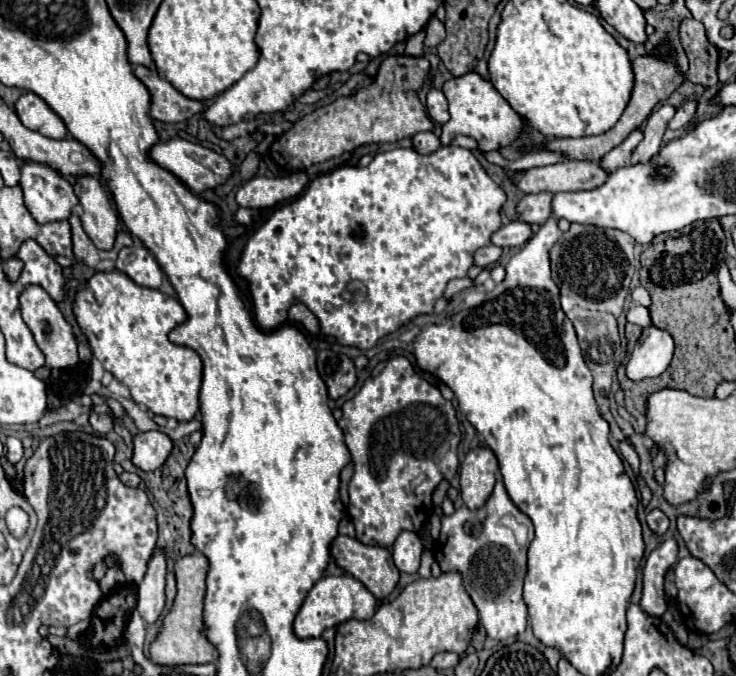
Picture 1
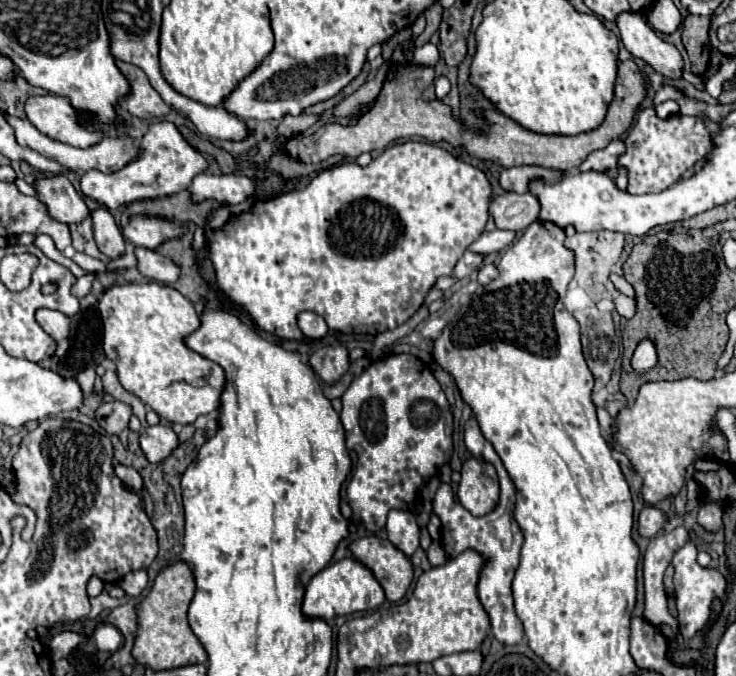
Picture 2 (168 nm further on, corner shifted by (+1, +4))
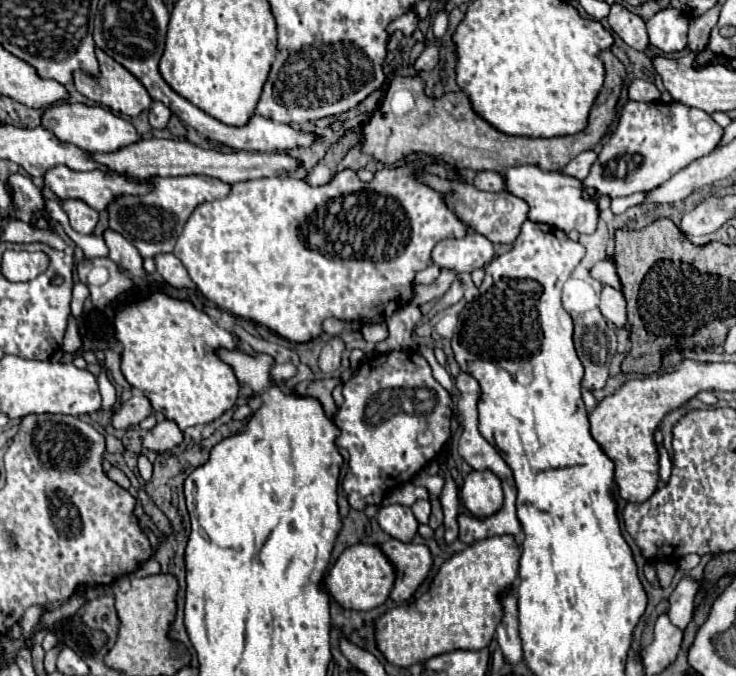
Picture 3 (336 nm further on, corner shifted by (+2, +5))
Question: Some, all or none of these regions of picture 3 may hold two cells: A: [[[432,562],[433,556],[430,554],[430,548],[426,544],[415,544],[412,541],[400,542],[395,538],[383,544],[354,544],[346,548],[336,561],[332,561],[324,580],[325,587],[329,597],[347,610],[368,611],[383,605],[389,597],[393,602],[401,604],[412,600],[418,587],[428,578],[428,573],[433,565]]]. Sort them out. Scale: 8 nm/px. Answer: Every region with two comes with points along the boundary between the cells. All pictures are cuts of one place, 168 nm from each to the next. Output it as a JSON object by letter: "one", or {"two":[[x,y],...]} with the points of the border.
{"A":{"two":[[379,544],[381,551],[396,571],[396,578],[390,590],[390,596]]}}

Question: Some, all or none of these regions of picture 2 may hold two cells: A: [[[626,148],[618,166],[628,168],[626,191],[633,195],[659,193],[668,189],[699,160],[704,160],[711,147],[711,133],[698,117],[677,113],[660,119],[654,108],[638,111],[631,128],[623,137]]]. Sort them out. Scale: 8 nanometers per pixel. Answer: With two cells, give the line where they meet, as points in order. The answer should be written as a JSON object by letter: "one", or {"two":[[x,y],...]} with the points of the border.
{"A":"one"}

